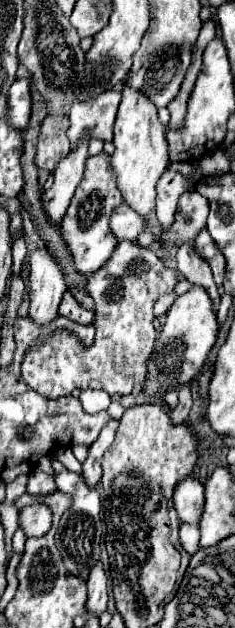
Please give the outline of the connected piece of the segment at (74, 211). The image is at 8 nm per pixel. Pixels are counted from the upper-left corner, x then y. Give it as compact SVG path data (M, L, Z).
M99 153L91 159L87 159L85 175L83 175L81 183L77 185L71 205L59 225L63 243L67 245L71 257L73 257L75 269L79 273L91 275L99 267L103 267L103 263L111 257L111 253L117 245L117 239L109 229L109 217L111 217L111 211L115 207L119 207L121 203L123 203L123 197L119 195L119 189L115 185L115 177L109 167L109 157L105 153Z

